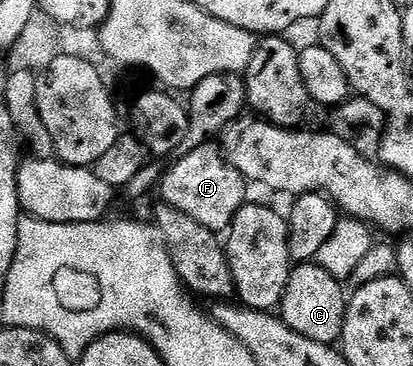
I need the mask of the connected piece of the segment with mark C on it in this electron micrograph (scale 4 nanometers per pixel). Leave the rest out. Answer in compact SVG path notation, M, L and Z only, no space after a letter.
M315 261L293 265L286 292L278 307L279 317L290 328L294 328L298 336L306 336L306 340L314 340L327 346L339 343L346 309L346 290L344 294L340 286L343 286L341 279L330 276L330 272L316 265Z

